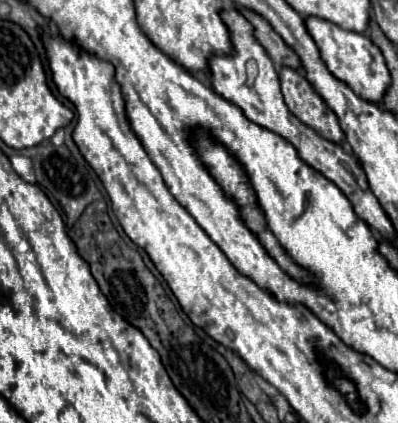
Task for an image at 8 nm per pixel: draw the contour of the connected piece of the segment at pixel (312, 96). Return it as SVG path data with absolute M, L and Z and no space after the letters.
M284 67L280 71L280 83L284 101L294 117L298 117L304 125L308 125L310 129L314 129L318 135L332 143L344 141L344 133L338 125L334 111L330 111L330 107L312 89L302 71Z

